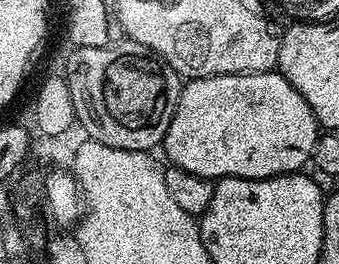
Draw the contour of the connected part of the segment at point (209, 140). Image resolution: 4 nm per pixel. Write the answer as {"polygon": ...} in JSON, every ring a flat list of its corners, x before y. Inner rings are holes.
{"polygon":[[265,72,263,74,211,74,205,78,187,79,180,87,180,99,174,108,174,116,170,120,170,128,166,128,166,136,162,143,162,151,169,159,171,165,179,170,190,172,199,178,219,180,221,178,273,178,279,174,295,174,305,169,312,160,314,144,322,133,316,121,314,112,306,100,302,100,299,92,293,88,278,72]]}

